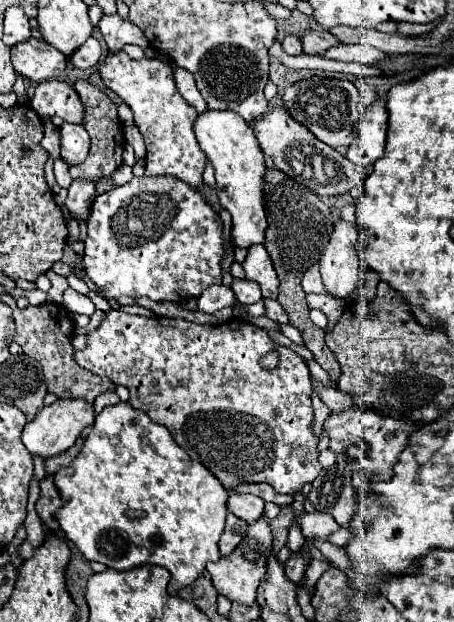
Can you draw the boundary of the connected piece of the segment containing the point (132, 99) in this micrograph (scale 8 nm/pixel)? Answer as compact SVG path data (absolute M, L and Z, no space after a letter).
M118 50L116 54L110 52L106 60L98 64L98 72L104 84L114 90L134 114L134 124L146 142L146 176L170 174L198 188L206 164L206 154L200 150L192 130L198 112L180 96L174 84L174 66L158 58L132 60L124 50Z

